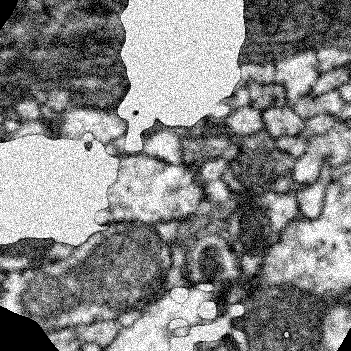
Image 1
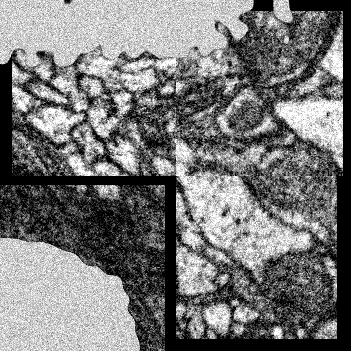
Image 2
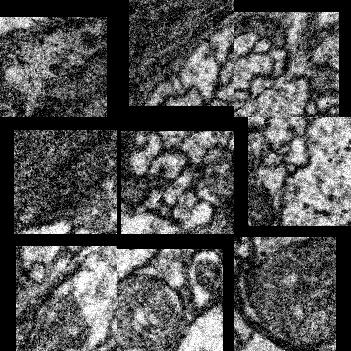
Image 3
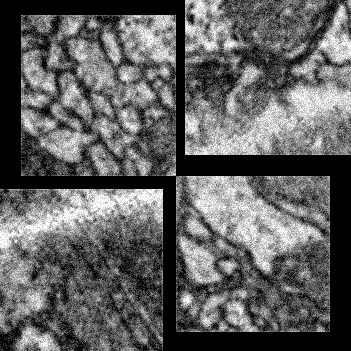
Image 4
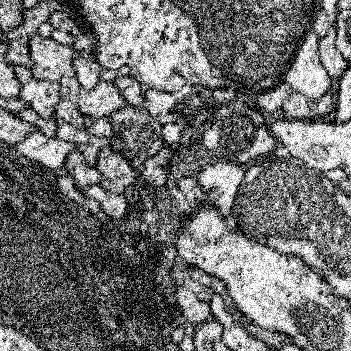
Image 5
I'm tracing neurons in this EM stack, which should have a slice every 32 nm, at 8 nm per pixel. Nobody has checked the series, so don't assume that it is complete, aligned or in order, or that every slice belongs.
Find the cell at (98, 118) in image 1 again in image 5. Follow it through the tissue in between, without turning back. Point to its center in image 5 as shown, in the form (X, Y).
(193, 310)

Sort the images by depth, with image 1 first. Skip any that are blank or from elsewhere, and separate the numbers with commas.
1, 2, 3, 4, 5

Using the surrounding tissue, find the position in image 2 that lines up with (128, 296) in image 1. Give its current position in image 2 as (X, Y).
(320, 175)

